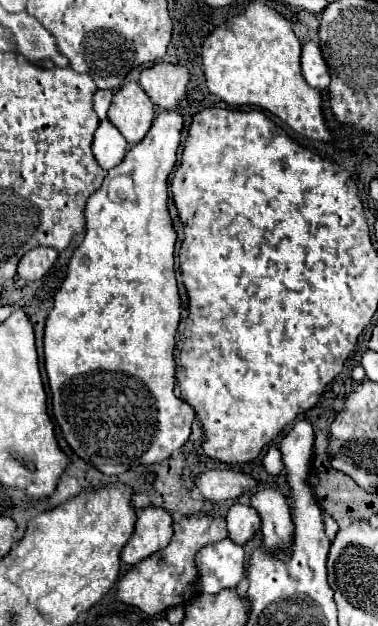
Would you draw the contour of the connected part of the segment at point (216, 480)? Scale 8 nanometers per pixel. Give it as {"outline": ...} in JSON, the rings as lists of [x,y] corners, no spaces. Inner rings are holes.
{"outline":[[[230,468],[208,470],[208,472],[200,474],[200,478],[196,480],[196,486],[200,488],[202,496],[210,502],[238,500],[248,490],[250,492],[258,490],[258,484],[260,482],[254,480],[252,476],[238,472],[238,470],[230,470]]]}

